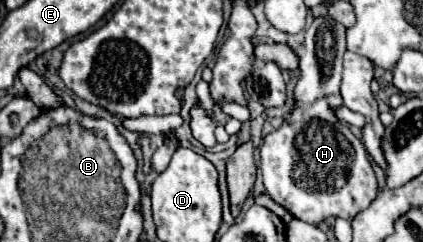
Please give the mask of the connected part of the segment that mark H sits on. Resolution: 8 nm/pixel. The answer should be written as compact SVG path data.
M327 16L315 18L305 34L305 50L293 90L295 106L283 124L263 138L259 148L265 192L295 218L313 226L329 216L351 220L377 196L377 178L363 142L335 114L337 106L343 104L339 88L345 50L345 28Z

